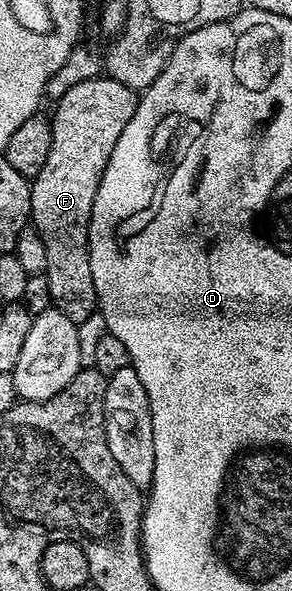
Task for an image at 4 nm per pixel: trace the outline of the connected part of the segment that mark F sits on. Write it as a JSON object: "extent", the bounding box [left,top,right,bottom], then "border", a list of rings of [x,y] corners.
{"extent":[30,75,139,325],"border":[[[105,75],[89,77],[72,86],[64,96],[57,98],[52,118],[52,151],[48,151],[48,163],[32,178],[30,187],[30,221],[34,232],[40,235],[46,252],[46,272],[44,274],[50,288],[53,308],[59,309],[74,325],[84,323],[88,315],[98,309],[98,296],[94,290],[90,267],[90,211],[98,190],[98,180],[106,169],[108,159],[116,147],[116,139],[128,127],[128,119],[138,106],[139,94],[124,87],[116,79]]]}

